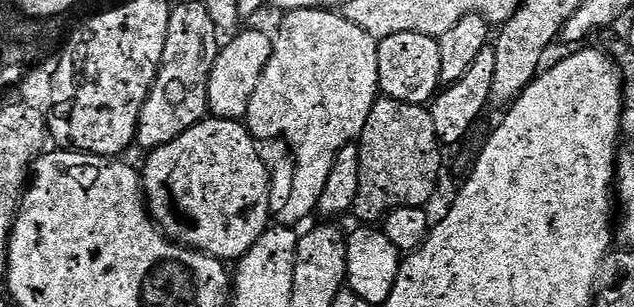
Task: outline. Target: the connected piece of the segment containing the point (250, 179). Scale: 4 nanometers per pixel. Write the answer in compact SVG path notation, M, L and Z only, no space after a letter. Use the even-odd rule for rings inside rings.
M209 116L206 117L205 121L187 128L187 132L183 132L183 136L175 136L175 140L171 140L171 144L163 144L158 150L152 151L146 157L149 159L145 162L145 170L143 166L141 184L145 191L145 204L149 208L149 216L157 223L161 233L170 242L207 254L211 258L240 260L253 247L255 240L259 240L259 236L263 236L263 232L270 229L271 226L271 221L269 222L269 170L265 167L265 162L261 159L257 146L259 146L258 139L249 133L248 125L237 120Z

